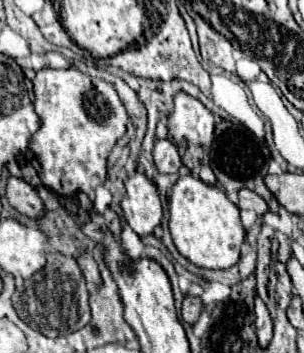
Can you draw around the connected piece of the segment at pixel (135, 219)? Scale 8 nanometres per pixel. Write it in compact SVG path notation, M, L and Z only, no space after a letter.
M139 171L125 181L125 195L121 199L121 207L125 221L139 237L151 235L163 217L157 185Z

